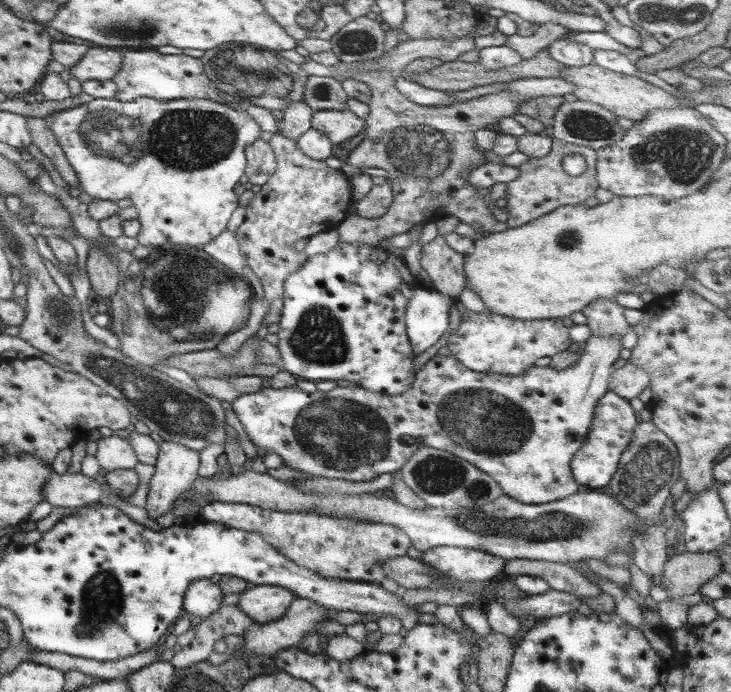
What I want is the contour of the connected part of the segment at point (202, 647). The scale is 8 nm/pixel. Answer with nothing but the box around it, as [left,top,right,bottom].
[168,605,254,670]

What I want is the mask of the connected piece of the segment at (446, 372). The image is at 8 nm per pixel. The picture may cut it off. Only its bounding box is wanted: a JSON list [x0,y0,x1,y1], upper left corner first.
[231,335,621,505]

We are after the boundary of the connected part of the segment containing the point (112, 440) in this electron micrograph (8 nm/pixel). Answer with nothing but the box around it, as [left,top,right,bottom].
[94,435,139,470]

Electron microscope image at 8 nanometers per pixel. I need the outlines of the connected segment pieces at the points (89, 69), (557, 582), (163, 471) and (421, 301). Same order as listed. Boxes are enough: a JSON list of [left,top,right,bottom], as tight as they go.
[[69,47,123,81],[502,559,597,597],[145,440,199,520],[404,288,456,356]]

